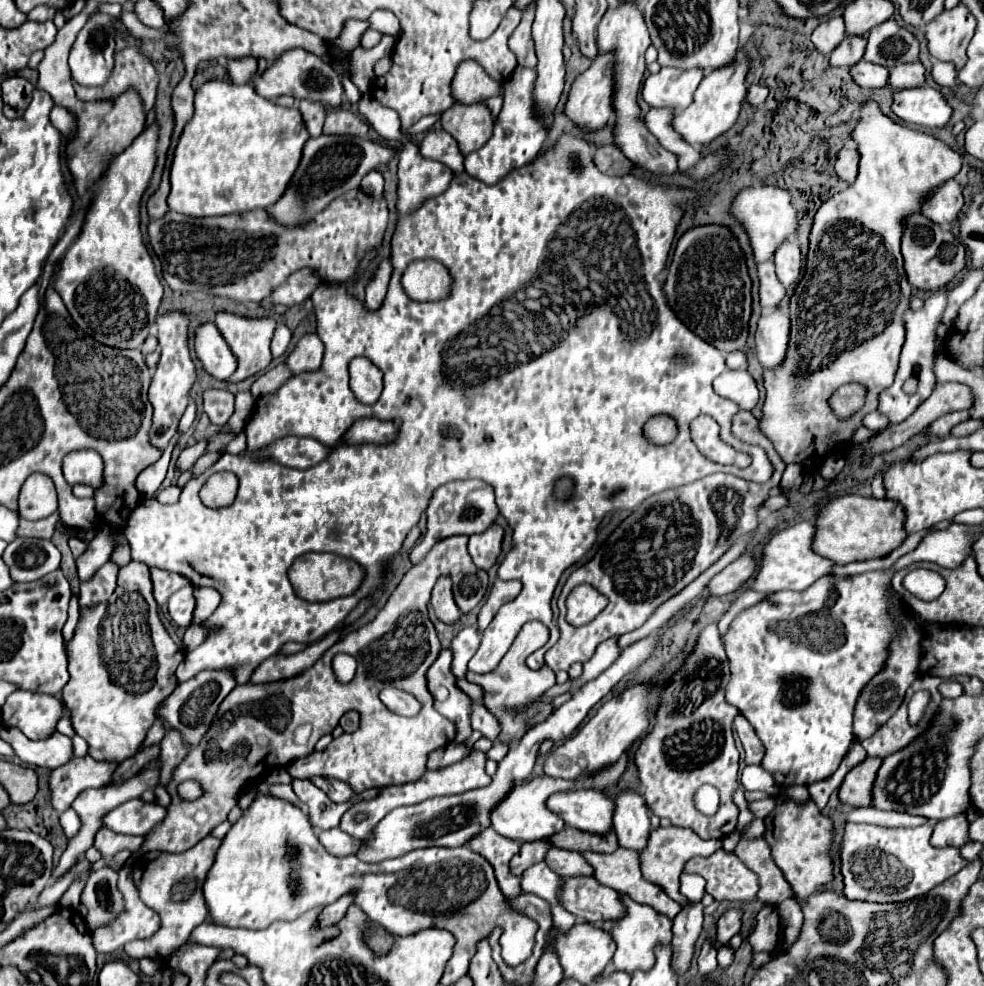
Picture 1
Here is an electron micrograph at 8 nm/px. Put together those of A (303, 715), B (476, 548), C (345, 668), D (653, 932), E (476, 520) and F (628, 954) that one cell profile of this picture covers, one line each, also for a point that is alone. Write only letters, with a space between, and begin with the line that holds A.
A
B
C
D F
E

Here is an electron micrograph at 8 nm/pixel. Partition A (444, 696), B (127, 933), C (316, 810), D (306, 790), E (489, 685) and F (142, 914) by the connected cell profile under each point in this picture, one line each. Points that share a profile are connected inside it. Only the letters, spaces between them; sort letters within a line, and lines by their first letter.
A
B F
C D
E

